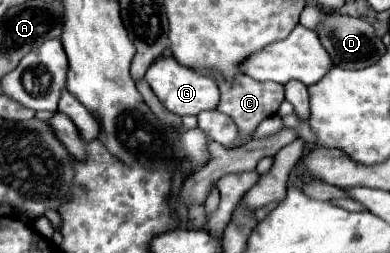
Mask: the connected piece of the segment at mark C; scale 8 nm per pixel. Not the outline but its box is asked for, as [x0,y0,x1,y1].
[218,77,284,141]

